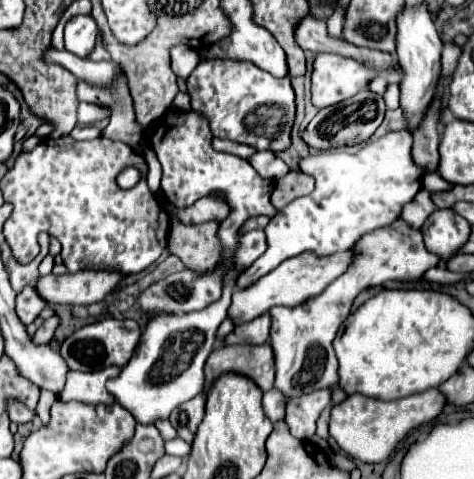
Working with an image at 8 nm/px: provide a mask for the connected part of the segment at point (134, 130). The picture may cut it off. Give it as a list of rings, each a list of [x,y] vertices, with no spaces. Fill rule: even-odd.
[[[118,76],[112,88],[100,88],[80,80],[78,100],[112,108],[112,116],[108,126],[104,128],[104,136],[110,140],[120,140],[136,150],[142,136],[142,128],[140,124],[136,124],[130,90],[126,90],[126,76]]]

